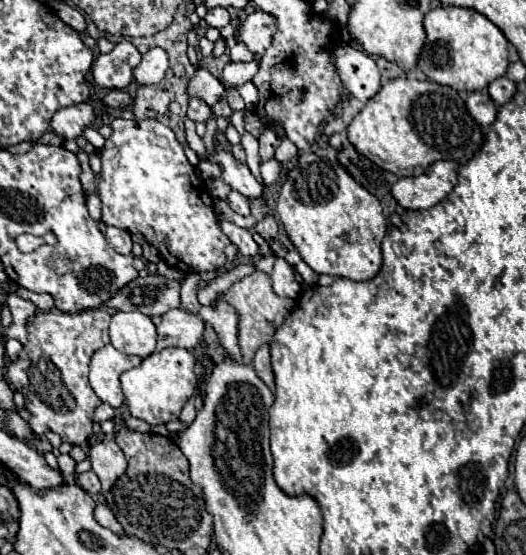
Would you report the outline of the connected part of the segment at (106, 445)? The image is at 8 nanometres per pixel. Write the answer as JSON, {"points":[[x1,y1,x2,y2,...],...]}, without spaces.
{"points":[[105,439,105,441,95,443,89,449,89,459,91,459,95,475,99,477,101,485,103,485,103,493,109,491,113,487,113,483,127,469,127,459,113,439]]}

